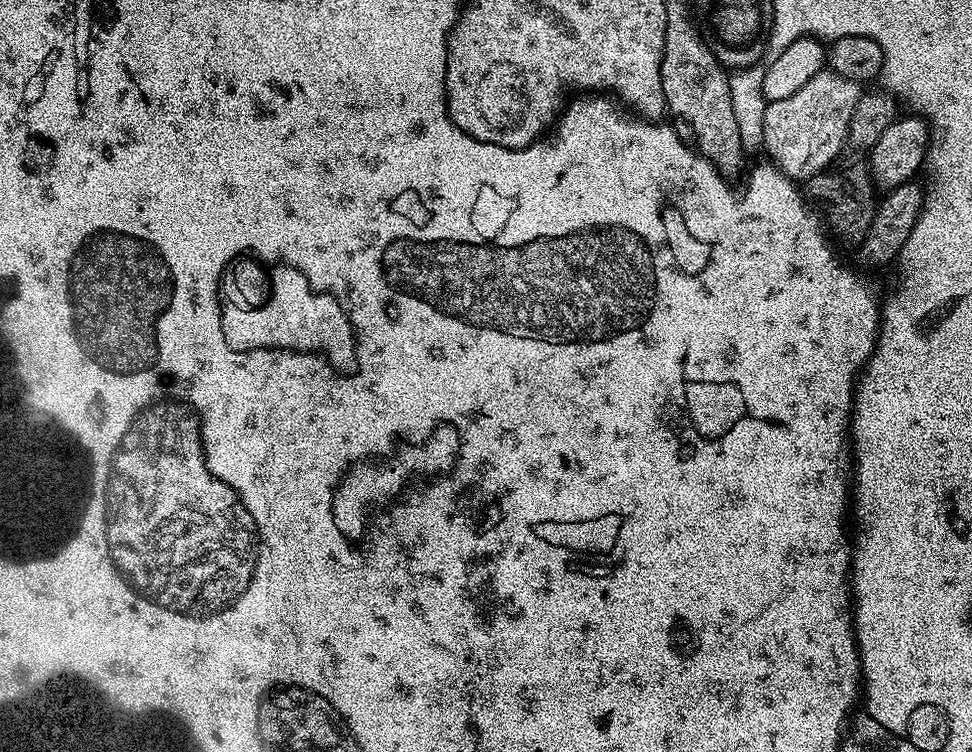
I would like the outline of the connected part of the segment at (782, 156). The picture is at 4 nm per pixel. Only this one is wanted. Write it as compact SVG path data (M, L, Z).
M822 70L790 98L772 100L766 110L762 143L768 147L776 167L793 182L807 182L831 169L836 155L850 140L852 119L861 95L861 85L837 72Z

